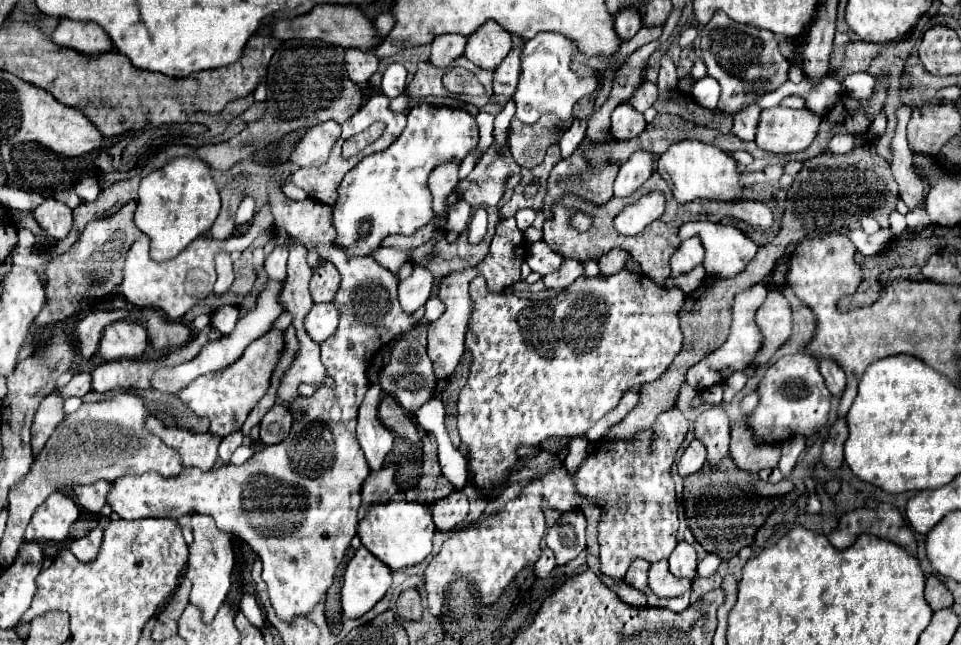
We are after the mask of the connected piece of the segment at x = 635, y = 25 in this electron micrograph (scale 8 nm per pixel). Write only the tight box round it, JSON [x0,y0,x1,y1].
[615,6,641,40]

